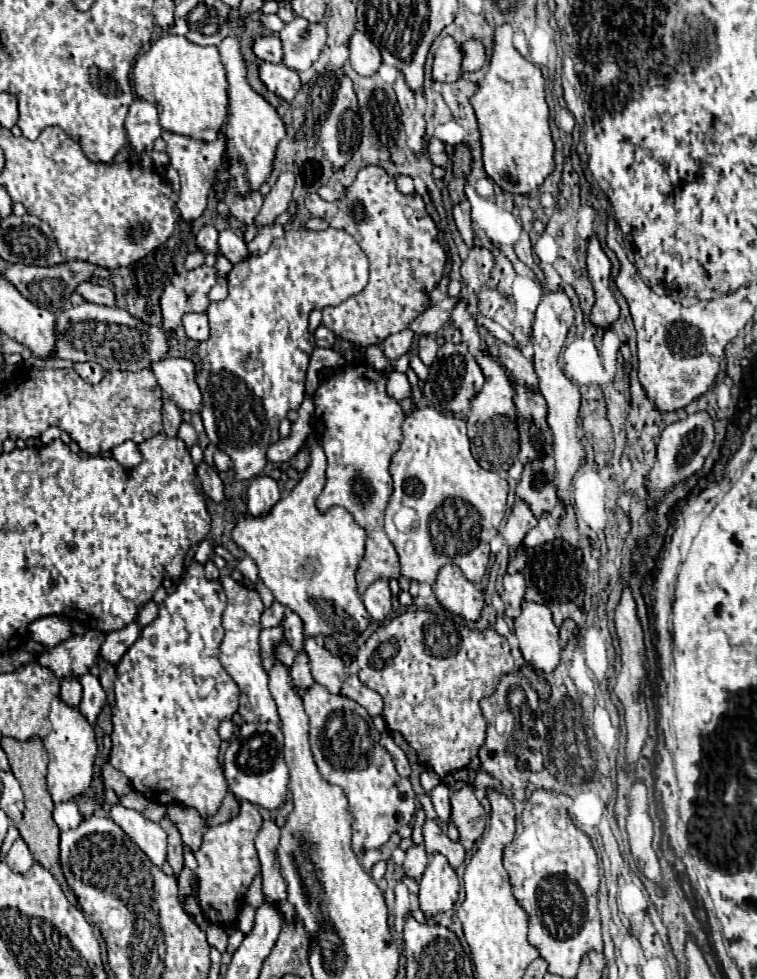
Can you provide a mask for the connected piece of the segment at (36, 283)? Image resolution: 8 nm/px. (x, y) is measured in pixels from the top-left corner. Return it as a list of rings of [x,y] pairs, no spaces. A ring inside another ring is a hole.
[[[67,261],[65,265],[55,265],[55,267],[35,267],[35,265],[21,265],[19,263],[19,265],[9,265],[5,271],[7,281],[11,281],[25,299],[29,299],[37,307],[47,309],[51,313],[69,309],[71,307],[69,295],[75,291],[75,285],[79,281],[89,279],[91,275],[109,277],[111,273],[109,273],[109,269],[101,269],[101,267],[95,267],[91,263],[81,263],[81,261]]]

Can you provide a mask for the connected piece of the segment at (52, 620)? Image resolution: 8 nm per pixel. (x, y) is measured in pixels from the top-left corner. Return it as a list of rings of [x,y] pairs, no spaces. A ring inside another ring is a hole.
[[[59,615],[35,619],[29,625],[29,631],[31,631],[31,637],[45,647],[55,647],[57,643],[63,643],[65,639],[69,639],[73,635],[69,621],[61,619]]]

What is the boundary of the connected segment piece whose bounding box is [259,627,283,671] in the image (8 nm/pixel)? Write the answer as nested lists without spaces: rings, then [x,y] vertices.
[[[273,627],[273,629],[263,629],[261,631],[261,639],[259,639],[259,645],[261,645],[261,661],[263,661],[263,669],[269,671],[275,663],[273,655],[271,655],[271,649],[273,649],[273,643],[281,641],[283,637],[283,631],[281,627]]]

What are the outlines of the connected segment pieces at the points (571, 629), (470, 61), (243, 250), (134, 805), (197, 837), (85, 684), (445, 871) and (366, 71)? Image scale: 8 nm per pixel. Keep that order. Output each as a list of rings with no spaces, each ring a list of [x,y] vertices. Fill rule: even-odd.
[[[567,619],[559,628],[560,644],[565,647],[570,638],[574,636],[577,629],[576,623],[572,619]]]
[[[467,41],[461,45],[463,49],[463,71],[473,73],[485,65],[485,51],[479,41]]]
[[[225,229],[219,233],[219,251],[225,253],[225,257],[231,261],[231,263],[239,263],[241,259],[247,257],[247,245],[241,237],[237,237],[231,229]]]
[[[137,791],[119,797],[119,803],[121,803],[123,807],[135,809],[135,811],[145,811],[145,807],[147,807],[147,799],[145,799],[141,793],[137,793]]]
[[[169,805],[167,815],[171,823],[175,823],[175,827],[179,829],[183,843],[189,845],[193,851],[197,851],[197,847],[201,845],[203,833],[207,829],[205,817],[201,817],[197,809],[185,807],[185,805]]]
[[[85,673],[79,677],[79,683],[83,687],[83,699],[79,705],[79,711],[87,717],[89,723],[95,723],[101,707],[105,705],[105,691],[99,683],[99,679],[91,673]]]
[[[431,855],[429,867],[419,881],[419,907],[425,917],[449,911],[459,899],[459,881],[443,855]]]
[[[363,31],[349,37],[349,61],[359,75],[373,75],[381,65],[381,53]]]

